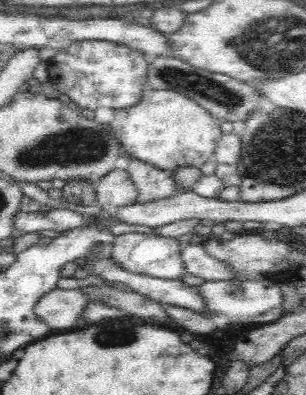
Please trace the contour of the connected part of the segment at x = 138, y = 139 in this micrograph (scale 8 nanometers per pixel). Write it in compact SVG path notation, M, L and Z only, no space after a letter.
M169 89L142 92L139 101L125 109L116 109L109 128L130 156L162 170L177 167L200 168L213 156L221 137L222 122L183 93Z

